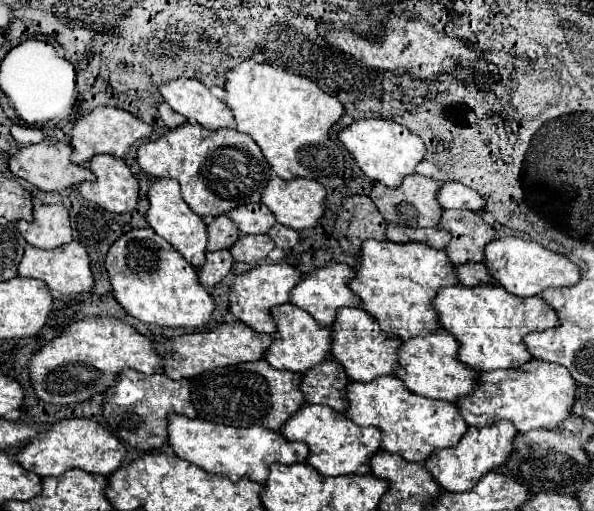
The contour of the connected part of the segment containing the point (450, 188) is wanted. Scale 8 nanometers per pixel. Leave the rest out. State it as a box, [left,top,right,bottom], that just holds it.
[439,182,485,212]

